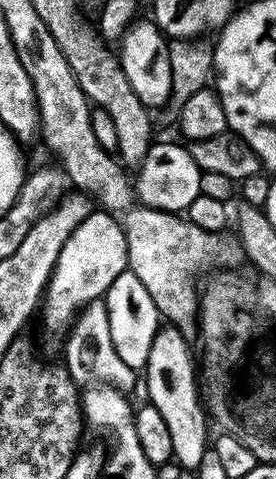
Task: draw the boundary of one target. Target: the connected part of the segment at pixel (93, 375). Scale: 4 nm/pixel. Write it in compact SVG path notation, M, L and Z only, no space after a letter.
M92 301L80 310L64 342L66 342L64 367L77 385L107 383L123 392L133 391L134 385L138 382L138 374L135 369L126 366L126 362L114 350L113 339L110 336L108 308L103 301Z

